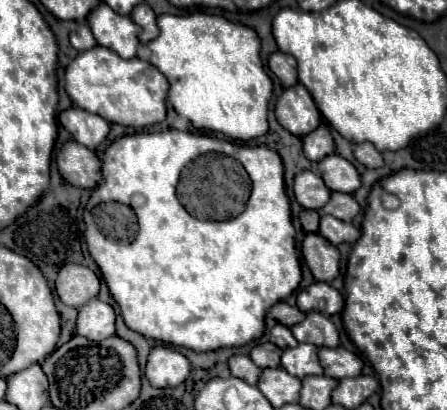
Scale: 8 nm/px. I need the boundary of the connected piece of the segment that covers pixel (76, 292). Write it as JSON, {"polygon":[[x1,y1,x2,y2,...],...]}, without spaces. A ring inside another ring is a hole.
{"polygon":[[65,265,61,267,55,289,59,299,69,307,81,307,87,301,95,299,99,293,99,279,97,275,83,265]]}

